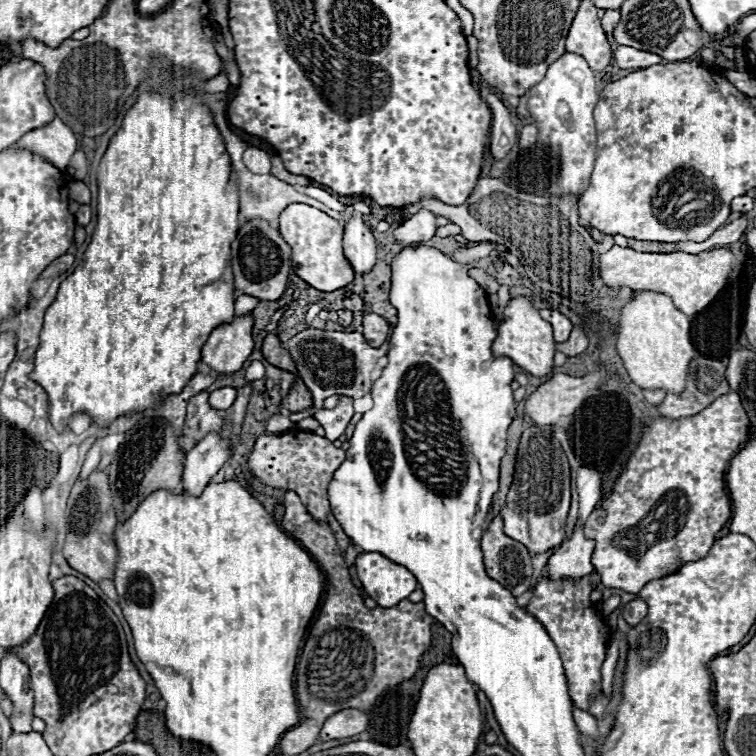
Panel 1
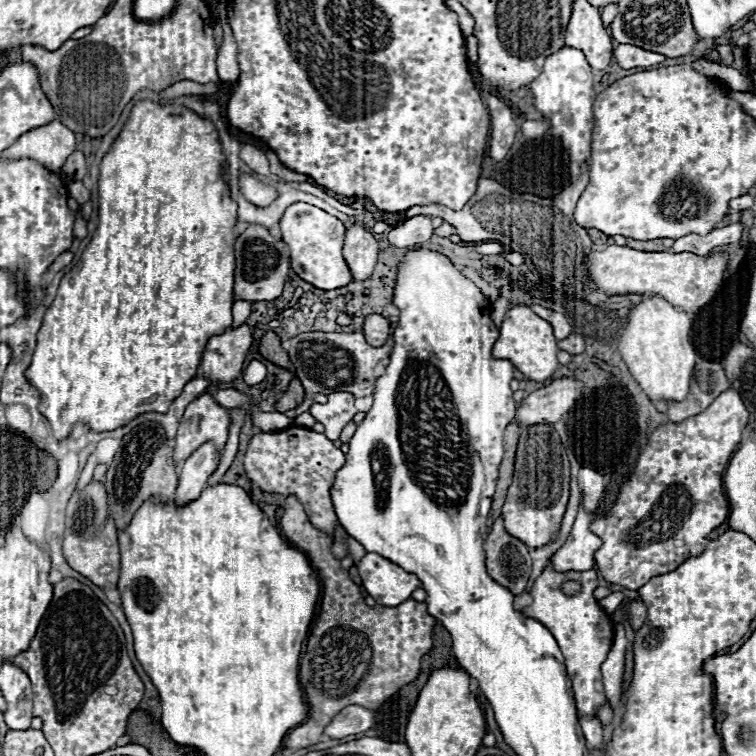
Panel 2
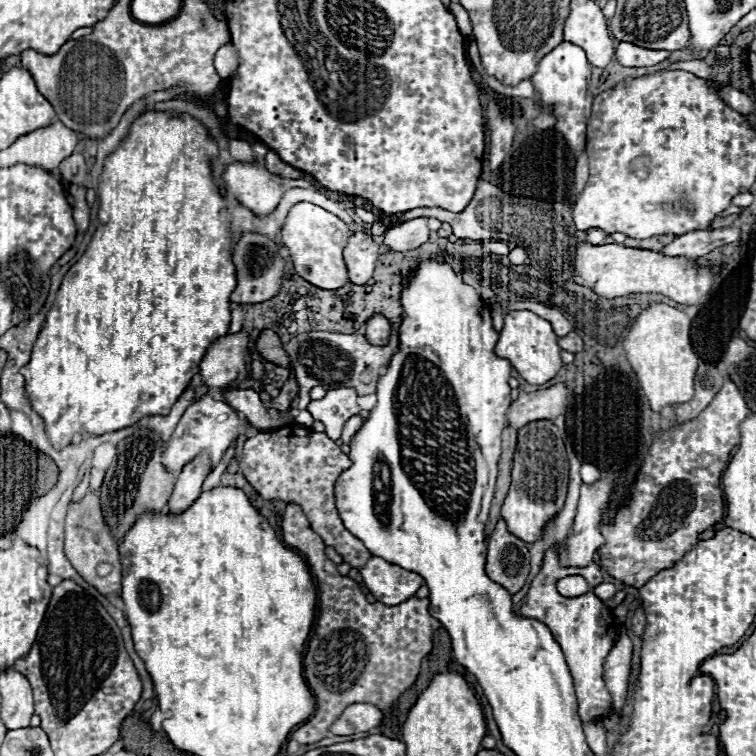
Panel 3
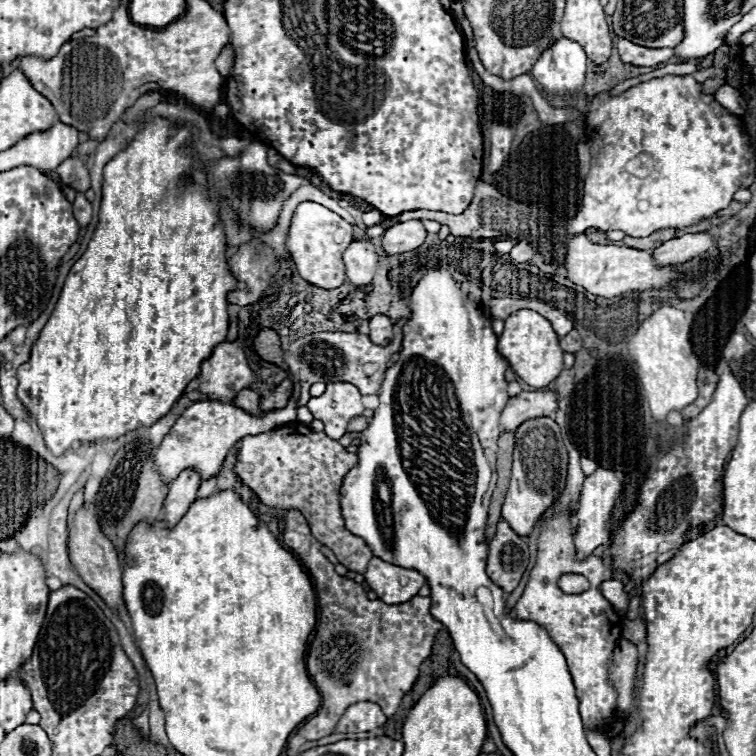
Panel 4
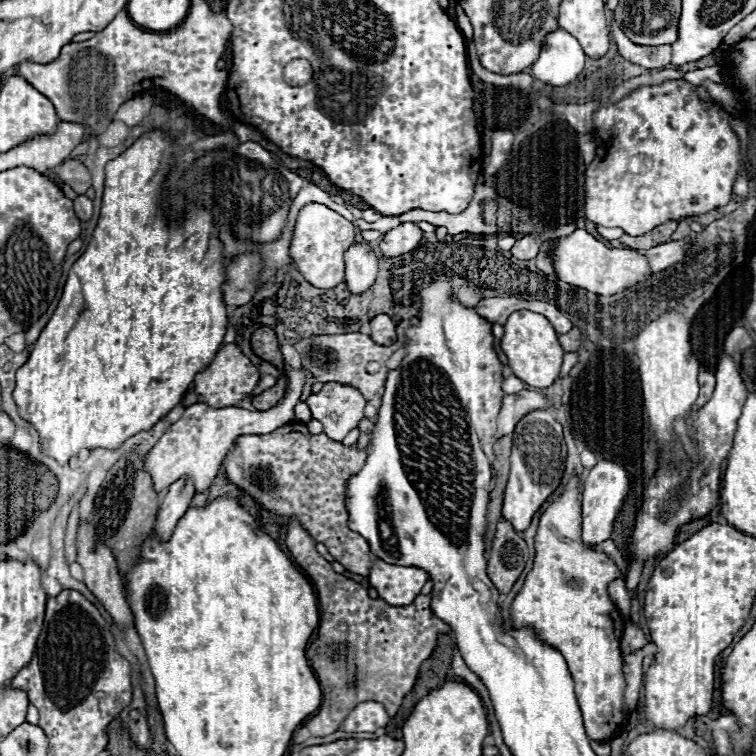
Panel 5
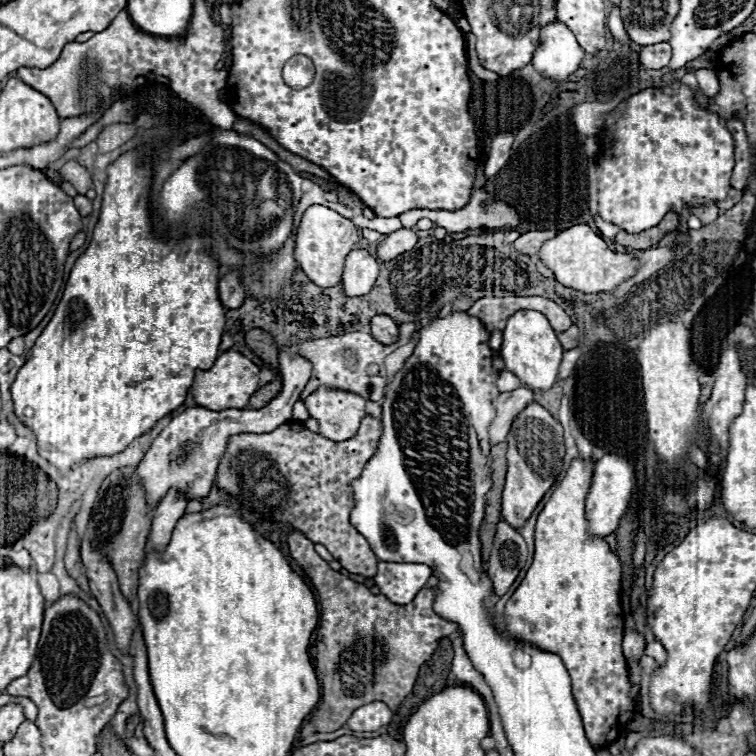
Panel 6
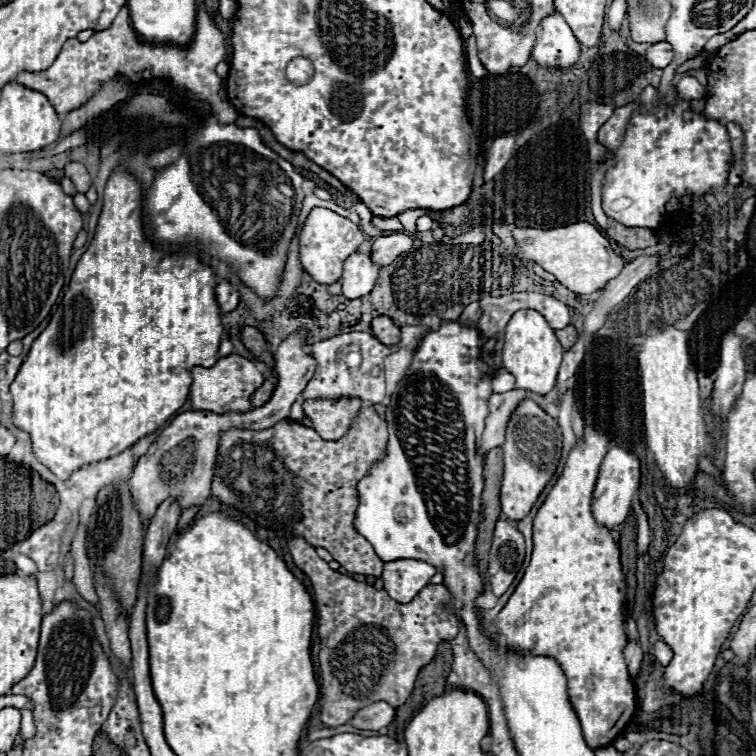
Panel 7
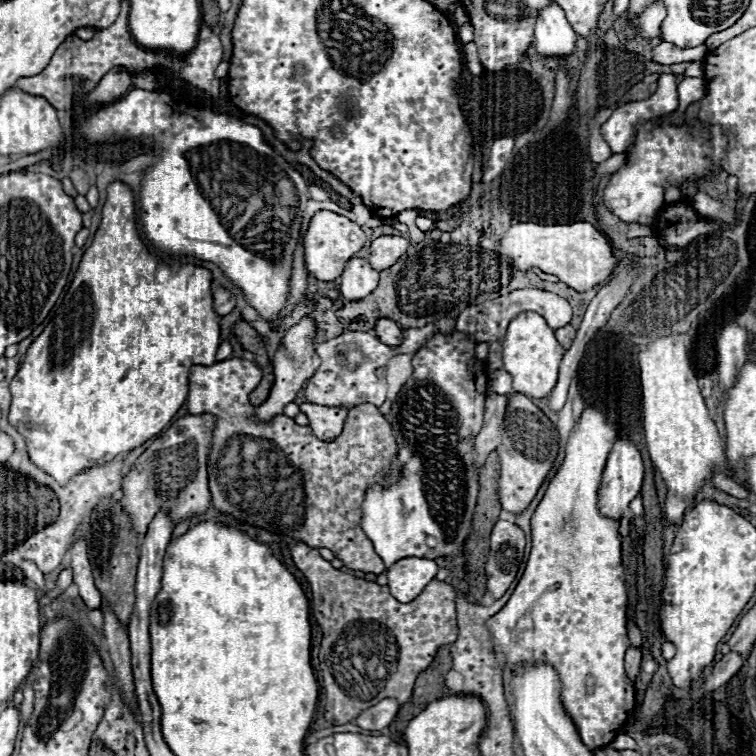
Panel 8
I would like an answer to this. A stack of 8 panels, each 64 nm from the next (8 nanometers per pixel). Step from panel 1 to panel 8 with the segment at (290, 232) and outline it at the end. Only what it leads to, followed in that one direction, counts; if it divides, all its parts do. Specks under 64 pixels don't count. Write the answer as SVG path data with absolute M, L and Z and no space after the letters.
M318 210L310 224L308 224L308 230L304 234L304 266L306 270L320 282L334 282L342 270L344 270L344 264L358 252L362 250L362 246L366 244L366 234L362 232L362 228L336 214L336 212L330 212L330 210Z

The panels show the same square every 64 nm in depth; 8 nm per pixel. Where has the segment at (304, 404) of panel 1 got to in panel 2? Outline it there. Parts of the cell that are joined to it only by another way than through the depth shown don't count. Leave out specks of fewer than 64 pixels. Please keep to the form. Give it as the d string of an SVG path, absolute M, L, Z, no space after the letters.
M292 380L288 390L284 392L284 396L278 400L276 410L278 412L288 412L288 410L298 408L302 402L304 402L304 388L302 388L302 384L298 380Z

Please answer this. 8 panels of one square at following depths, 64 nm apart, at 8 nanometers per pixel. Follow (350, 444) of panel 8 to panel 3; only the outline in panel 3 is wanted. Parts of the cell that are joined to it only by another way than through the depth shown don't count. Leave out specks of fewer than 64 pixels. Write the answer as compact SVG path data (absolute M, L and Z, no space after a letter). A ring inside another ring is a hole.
M248 332L226 334L210 344L200 364L200 376L206 388L228 388L248 376L246 370ZM282 426L278 430L260 431L257 435L252 436L246 440L244 444L244 454L242 454L242 460L240 460L240 468L246 476L246 480L260 492L262 498L266 500L282 500L282 502L294 502L294 504L300 504L312 524L312 530L322 534L322 540L328 544L328 546L334 546L342 558L346 562L350 562L352 568L362 568L364 566L364 560L368 560L368 556L372 556L364 544L360 540L356 540L356 536L352 536L344 526L342 526L342 520L338 518L338 512L336 512L336 506L334 506L334 484L340 476L340 472L344 468L350 468L350 458L340 450L340 446L330 440L324 432L314 432L310 428L304 428L304 426Z

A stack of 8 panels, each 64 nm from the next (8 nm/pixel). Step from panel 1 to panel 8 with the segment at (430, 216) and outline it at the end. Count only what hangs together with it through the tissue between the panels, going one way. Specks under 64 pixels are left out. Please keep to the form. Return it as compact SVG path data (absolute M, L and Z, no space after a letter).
M380 236L370 246L368 262L376 270L390 268L408 250L408 246L410 246L410 242L402 236Z

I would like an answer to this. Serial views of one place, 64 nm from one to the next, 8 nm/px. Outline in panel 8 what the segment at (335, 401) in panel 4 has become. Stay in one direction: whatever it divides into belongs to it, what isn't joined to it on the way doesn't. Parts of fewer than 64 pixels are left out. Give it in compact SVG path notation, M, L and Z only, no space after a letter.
M304 402L300 406L300 410L308 416L310 420L310 428L312 432L324 440L324 442L332 442L336 436L342 434L344 422L348 418L350 406L320 406L320 404L310 404Z

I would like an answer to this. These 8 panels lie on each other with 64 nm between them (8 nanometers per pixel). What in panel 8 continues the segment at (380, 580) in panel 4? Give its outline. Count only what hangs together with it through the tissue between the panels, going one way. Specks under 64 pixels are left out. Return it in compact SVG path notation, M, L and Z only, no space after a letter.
M402 558L386 570L390 594L398 602L412 602L434 580L438 564L424 558Z

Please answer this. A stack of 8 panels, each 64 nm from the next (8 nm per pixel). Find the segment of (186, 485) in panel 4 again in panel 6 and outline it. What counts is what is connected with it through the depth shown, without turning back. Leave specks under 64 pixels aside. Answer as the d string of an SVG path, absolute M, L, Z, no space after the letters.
M170 488L168 494L160 500L154 520L152 520L152 530L150 530L150 546L158 552L162 552L172 536L172 530L176 526L176 522L184 516L186 512L186 504L188 498L184 492L178 492L178 488Z

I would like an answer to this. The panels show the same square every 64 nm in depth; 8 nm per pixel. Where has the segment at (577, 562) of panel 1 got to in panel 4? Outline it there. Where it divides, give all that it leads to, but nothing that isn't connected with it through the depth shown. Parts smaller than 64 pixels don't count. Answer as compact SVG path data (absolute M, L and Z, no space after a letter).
M598 468L592 476L584 480L582 486L582 496L580 496L580 508L576 512L576 532L574 532L574 546L576 546L576 560L588 558L594 548L606 544L610 540L610 530L608 530L608 520L610 512L616 504L616 498L622 492L622 482L618 480L616 472L608 468Z

